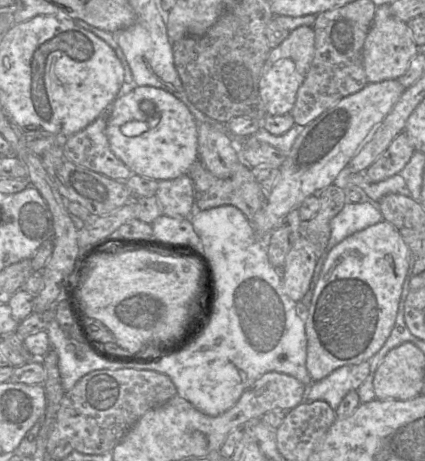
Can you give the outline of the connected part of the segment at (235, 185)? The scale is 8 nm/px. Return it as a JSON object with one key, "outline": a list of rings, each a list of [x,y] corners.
{"outline":[[[198,159],[188,171],[188,176],[193,182],[195,209],[206,210],[222,205],[233,205],[237,207],[251,222],[258,211],[266,202],[266,193],[254,178],[251,168],[245,163],[240,162],[236,166],[236,171],[230,177],[220,179],[212,175]]]}

